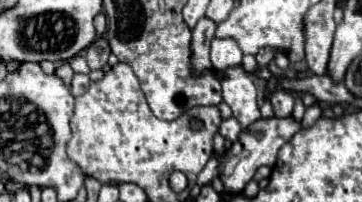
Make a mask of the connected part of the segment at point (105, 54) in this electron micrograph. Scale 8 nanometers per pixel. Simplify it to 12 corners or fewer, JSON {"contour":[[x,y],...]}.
{"contour":[[96,39],[86,49],[90,69],[102,69],[110,57],[106,39]]}

